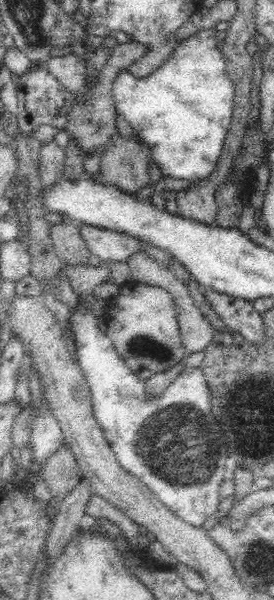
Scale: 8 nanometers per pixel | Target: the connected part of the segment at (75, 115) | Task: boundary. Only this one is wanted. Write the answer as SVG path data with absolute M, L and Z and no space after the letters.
M129 40L127 43L118 44L112 50L111 56L106 60L101 71L89 81L86 73L86 62L73 53L67 55L50 57L47 62L47 71L59 82L65 89L71 91L77 98L73 110L69 113L64 130L76 140L81 150L102 154L107 147L107 142L113 136L117 136L117 118L116 104L112 95L112 84L121 70L133 64L139 58L143 58L147 52L147 45Z

